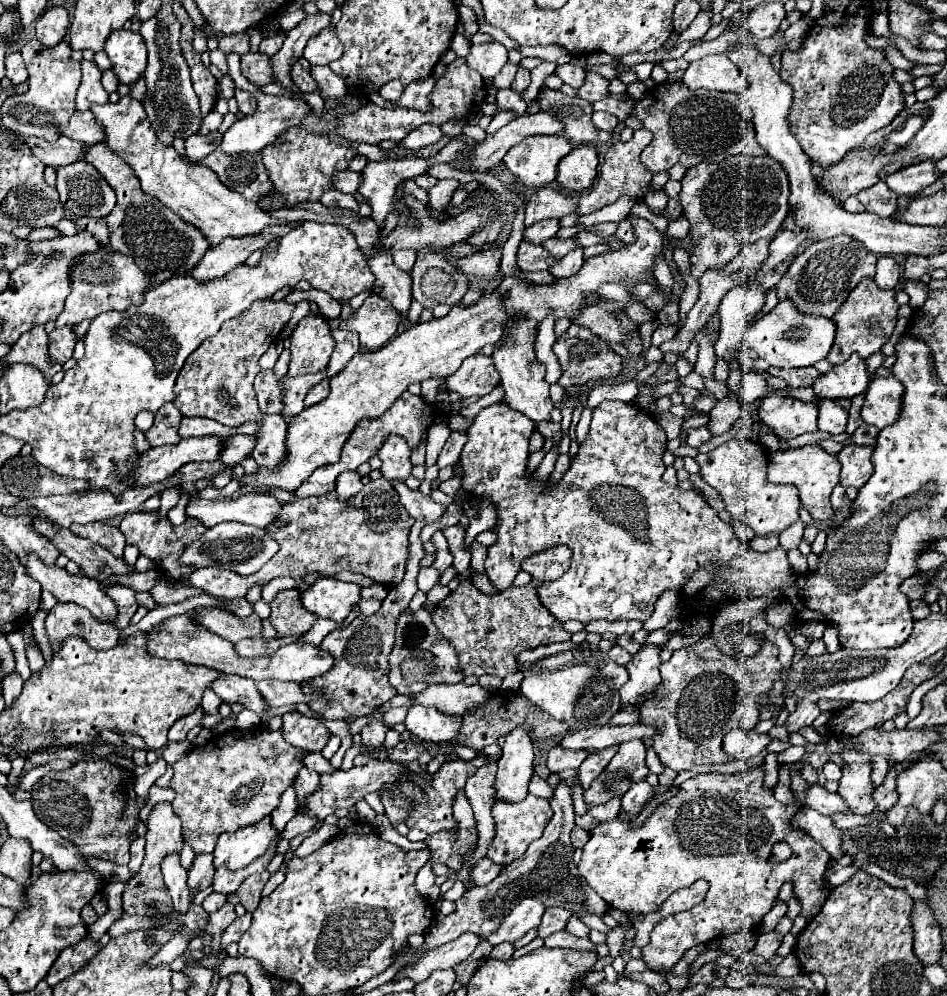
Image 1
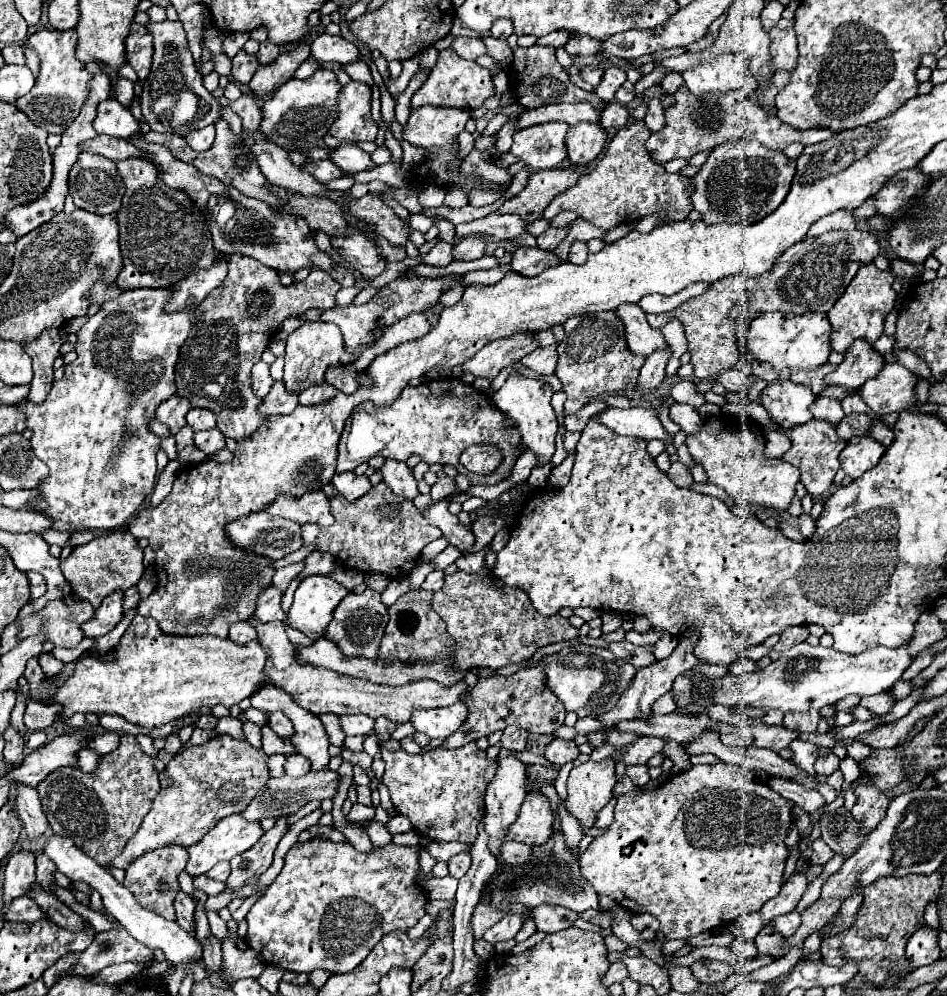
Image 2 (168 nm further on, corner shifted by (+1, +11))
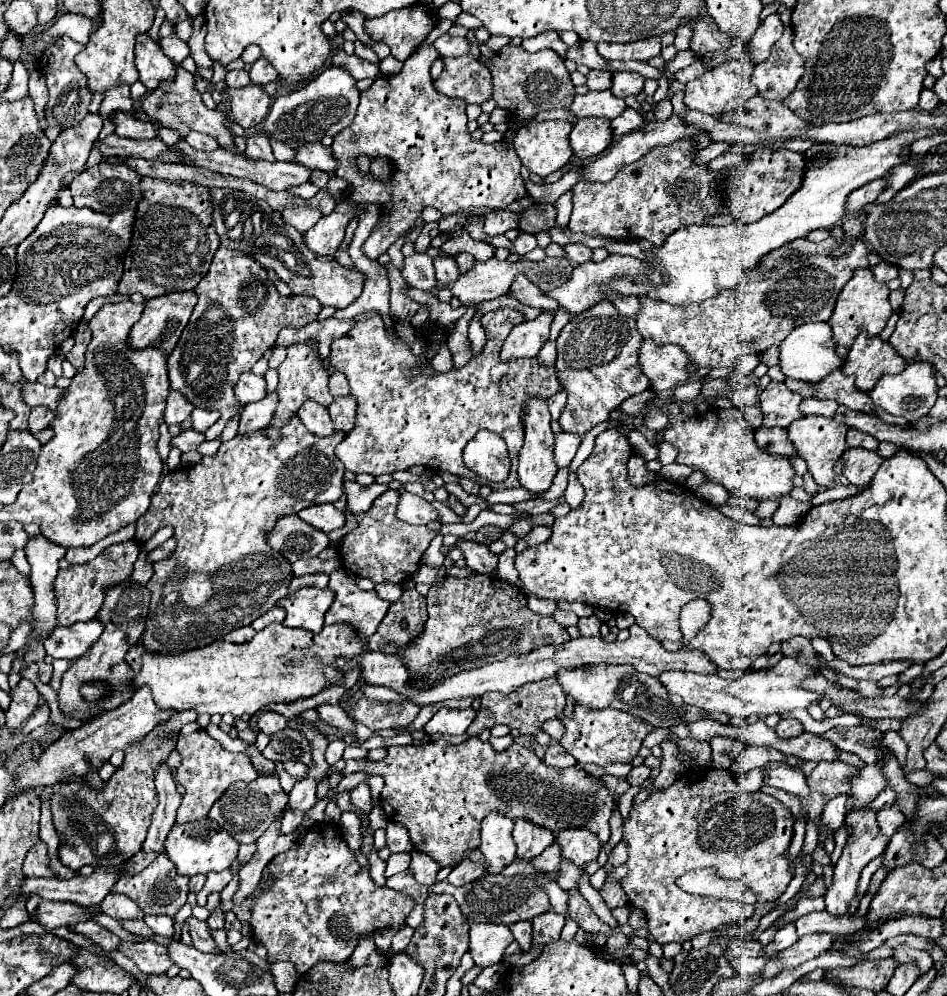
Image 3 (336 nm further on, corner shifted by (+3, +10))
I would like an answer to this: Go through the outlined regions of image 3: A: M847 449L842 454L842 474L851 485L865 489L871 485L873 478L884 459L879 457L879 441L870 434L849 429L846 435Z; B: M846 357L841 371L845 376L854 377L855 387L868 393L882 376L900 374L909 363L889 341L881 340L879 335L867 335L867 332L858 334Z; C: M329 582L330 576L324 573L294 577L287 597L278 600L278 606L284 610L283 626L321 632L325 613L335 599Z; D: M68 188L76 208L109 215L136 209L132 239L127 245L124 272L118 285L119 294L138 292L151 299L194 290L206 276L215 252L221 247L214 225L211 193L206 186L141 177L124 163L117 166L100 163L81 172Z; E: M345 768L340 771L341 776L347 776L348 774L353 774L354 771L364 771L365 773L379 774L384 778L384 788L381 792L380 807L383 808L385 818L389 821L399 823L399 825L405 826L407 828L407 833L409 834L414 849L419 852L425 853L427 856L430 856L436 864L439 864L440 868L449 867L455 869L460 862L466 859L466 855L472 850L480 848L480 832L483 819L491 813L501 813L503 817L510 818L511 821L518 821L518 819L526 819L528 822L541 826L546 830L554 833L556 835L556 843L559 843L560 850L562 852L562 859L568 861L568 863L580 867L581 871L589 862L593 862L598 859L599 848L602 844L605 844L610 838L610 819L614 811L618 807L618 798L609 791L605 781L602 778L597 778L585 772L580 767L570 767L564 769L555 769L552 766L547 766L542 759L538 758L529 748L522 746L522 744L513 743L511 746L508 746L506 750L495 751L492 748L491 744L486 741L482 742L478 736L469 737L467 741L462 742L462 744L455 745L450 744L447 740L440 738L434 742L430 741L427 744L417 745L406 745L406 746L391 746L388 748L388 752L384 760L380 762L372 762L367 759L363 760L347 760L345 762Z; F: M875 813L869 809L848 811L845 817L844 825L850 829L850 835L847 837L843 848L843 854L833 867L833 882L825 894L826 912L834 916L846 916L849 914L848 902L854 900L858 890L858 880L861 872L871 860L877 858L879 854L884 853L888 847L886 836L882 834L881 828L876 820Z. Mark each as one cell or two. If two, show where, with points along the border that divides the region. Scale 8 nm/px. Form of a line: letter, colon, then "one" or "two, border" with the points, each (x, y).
A: two, border (848, 447), (862, 448), (876, 451)
B: one
C: two, border (327, 587), (303, 586), (288, 595)
D: two, border (142, 177), (140, 179), (142, 197), (136, 208)
E: two, border (555, 834), (565, 828), (586, 828), (601, 844)
F: one

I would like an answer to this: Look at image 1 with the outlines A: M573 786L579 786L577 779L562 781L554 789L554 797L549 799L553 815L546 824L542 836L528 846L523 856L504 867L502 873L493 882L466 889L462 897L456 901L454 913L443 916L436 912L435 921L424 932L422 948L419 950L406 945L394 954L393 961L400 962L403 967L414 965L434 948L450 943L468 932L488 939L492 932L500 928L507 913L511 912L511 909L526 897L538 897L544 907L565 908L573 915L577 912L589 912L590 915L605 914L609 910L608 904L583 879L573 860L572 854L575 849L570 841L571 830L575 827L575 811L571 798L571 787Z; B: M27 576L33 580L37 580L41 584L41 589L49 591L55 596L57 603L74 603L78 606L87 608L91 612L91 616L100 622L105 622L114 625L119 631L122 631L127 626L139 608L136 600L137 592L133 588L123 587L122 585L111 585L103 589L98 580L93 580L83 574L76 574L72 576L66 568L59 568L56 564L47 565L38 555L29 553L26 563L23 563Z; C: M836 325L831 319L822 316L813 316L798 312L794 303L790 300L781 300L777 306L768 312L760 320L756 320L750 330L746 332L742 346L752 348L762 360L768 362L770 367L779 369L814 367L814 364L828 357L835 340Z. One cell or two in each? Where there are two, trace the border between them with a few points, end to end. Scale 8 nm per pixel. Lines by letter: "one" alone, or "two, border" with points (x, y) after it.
A: one
B: two, border (105, 589), (105, 593), (112, 600), (116, 608), (115, 617), (109, 623)
C: one

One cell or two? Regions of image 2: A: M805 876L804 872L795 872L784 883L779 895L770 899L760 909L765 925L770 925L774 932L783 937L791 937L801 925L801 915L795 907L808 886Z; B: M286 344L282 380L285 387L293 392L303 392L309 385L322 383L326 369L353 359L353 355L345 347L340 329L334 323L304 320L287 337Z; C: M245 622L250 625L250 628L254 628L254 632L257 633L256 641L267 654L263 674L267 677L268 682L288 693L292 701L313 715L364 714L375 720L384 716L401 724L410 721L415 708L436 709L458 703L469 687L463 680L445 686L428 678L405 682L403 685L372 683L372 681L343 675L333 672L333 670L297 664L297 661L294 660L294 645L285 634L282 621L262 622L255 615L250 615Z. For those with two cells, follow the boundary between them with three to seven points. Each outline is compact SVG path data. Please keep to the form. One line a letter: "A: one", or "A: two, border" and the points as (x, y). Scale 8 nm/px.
A: two, border (795, 911), (777, 915), (769, 924)
B: one
C: one

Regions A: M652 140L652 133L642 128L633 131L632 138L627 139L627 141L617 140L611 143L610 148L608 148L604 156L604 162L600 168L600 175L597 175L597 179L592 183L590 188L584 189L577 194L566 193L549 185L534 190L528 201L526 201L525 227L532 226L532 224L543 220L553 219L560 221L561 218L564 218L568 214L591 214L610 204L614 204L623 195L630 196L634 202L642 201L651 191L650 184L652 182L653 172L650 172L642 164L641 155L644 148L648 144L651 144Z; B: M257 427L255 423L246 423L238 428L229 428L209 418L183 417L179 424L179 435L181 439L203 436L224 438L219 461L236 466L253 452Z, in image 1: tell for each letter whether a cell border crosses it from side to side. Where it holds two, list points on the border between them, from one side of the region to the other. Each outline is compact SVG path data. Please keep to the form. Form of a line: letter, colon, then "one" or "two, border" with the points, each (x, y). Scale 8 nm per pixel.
A: one
B: two, border (254, 435), (232, 434), (224, 438)

